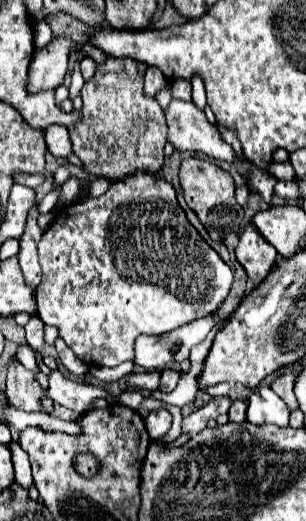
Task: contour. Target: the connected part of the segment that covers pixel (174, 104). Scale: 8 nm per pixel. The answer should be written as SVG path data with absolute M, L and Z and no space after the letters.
M171 100L163 112L169 128L167 140L177 150L203 152L209 158L233 162L233 148L221 140L217 128L207 122L205 114L193 102Z

